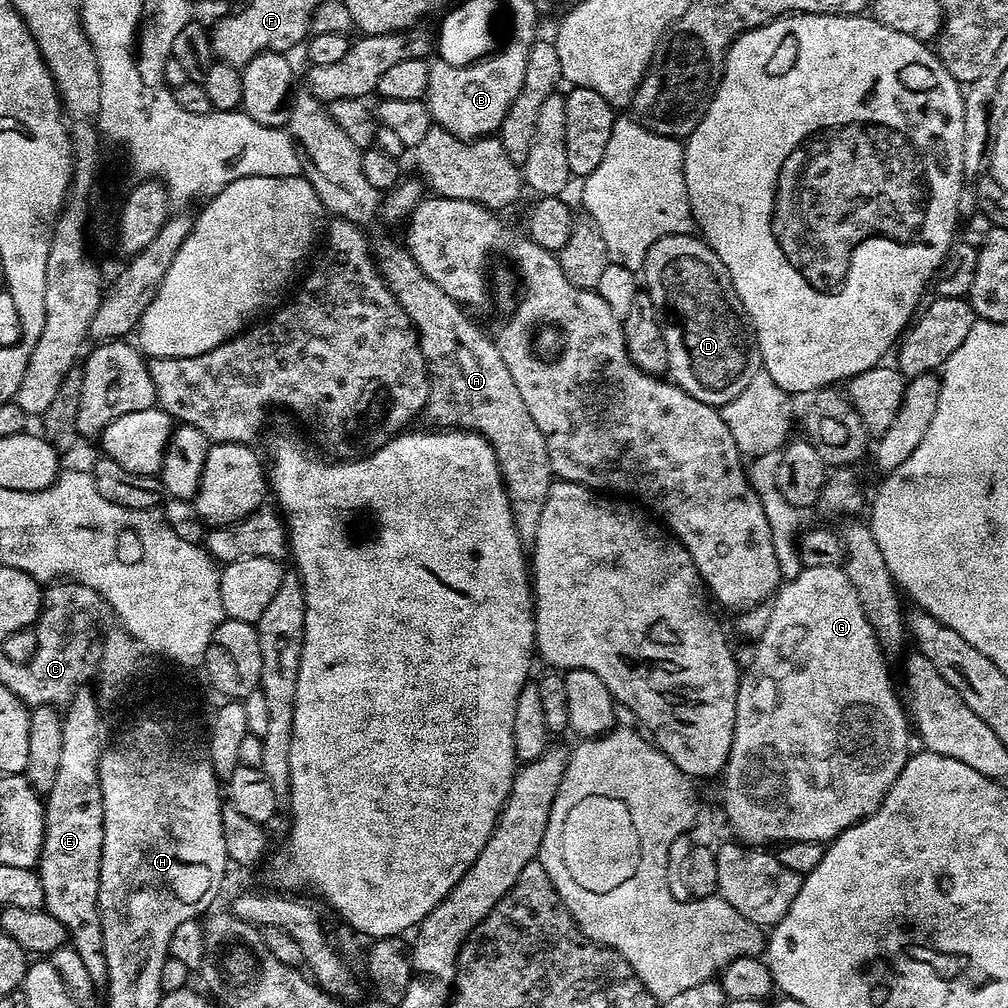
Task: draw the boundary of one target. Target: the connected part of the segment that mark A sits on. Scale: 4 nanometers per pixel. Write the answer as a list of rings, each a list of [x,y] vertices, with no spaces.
[[[372,236],[370,240],[372,259],[376,261],[376,270],[380,273],[394,298],[402,306],[402,310],[412,321],[417,340],[420,341],[420,352],[428,370],[428,407],[426,416],[433,420],[433,425],[444,430],[467,430],[476,432],[488,439],[500,468],[500,479],[508,492],[508,505],[512,507],[512,518],[516,523],[516,531],[521,541],[532,542],[536,538],[536,527],[542,514],[542,506],[546,506],[546,498],[550,486],[554,482],[554,473],[550,466],[550,458],[546,450],[546,439],[537,423],[530,416],[502,354],[496,348],[495,339],[486,336],[465,314],[465,309],[438,286],[438,282],[430,282],[426,274],[414,262],[407,247],[395,244],[388,236]]]

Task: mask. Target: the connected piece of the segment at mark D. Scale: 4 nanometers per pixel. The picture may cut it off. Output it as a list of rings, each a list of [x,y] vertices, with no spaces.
[[[699,235],[667,236],[650,246],[644,259],[643,276],[643,291],[650,294],[650,302],[654,302],[662,321],[668,355],[667,375],[683,392],[698,398],[698,402],[723,406],[738,398],[752,380],[748,367],[752,360],[754,364],[757,355],[756,334],[744,312],[742,298],[738,298],[738,290],[734,290],[734,282],[726,266],[722,266],[722,258],[718,258]]]

